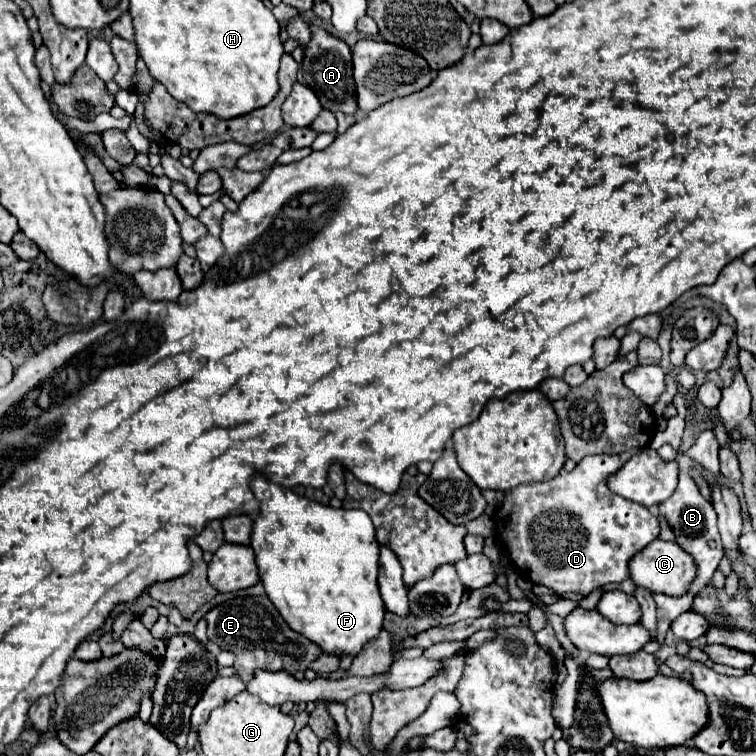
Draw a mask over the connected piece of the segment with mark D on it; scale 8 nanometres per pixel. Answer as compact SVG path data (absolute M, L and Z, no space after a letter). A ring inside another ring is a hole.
M626 451L624 455L584 457L574 467L574 471L562 469L552 481L520 485L506 493L502 507L496 511L496 529L500 541L510 553L512 563L524 577L528 577L532 583L554 589L558 595L568 591L588 595L606 583L620 583L624 579L630 579L630 559L660 533L658 517L654 517L648 507L612 493L606 485L606 479L614 475L618 467L622 467L632 457L632 453L634 451Z

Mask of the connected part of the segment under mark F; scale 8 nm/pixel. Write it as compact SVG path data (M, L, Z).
M254 477L252 491L260 501L260 515L254 519L254 529L252 529L252 549L256 553L260 581L266 589L268 599L280 611L280 615L290 625L290 629L316 643L324 653L338 657L340 655L356 657L368 641L378 637L386 609L402 617L410 615L408 587L402 581L402 567L396 555L388 547L380 549L380 545L376 543L376 531L372 527L372 521L364 511L332 509L314 503L306 497L298 497L290 489L270 483L264 477Z

